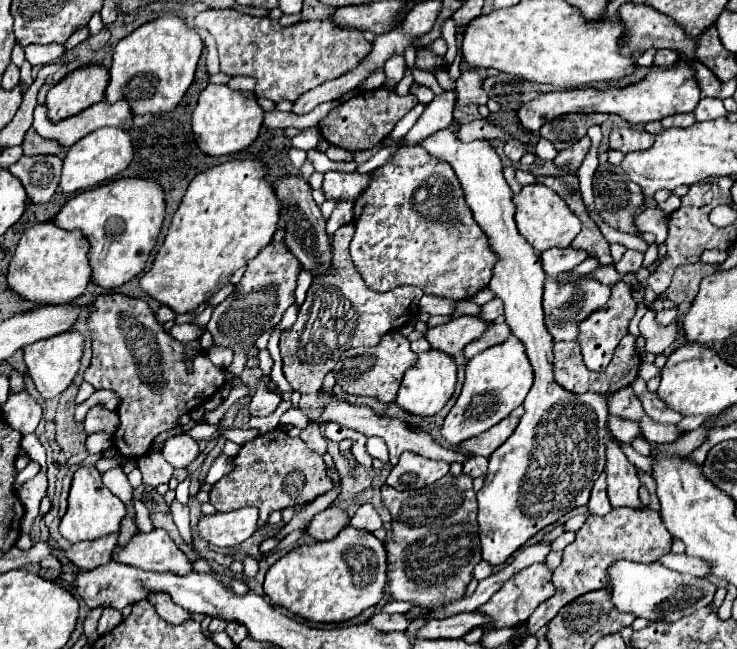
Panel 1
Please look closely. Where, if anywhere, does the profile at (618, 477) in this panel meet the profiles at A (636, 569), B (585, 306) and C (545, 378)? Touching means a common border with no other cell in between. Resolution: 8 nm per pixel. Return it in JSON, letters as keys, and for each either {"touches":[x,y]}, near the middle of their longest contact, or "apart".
{"A":"apart","B":"apart","C":{"touches":[605,453]}}

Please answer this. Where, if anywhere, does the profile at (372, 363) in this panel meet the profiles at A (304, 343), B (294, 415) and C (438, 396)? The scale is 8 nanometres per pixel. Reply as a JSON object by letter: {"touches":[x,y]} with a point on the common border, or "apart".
{"A":{"touches":[362,345]},"B":"apart","C":{"touches":[402,377]}}

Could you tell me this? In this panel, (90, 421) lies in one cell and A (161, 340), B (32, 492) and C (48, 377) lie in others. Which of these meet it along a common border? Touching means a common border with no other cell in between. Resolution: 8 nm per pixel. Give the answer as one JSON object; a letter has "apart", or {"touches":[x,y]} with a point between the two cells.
{"A":{"touches":[118,423]},"B":"apart","C":"apart"}

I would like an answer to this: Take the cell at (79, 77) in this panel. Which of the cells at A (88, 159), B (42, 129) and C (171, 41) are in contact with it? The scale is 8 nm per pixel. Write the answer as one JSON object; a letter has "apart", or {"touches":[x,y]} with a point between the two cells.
{"A":"apart","B":{"touches":[68,116]},"C":{"touches":[107,83]}}

